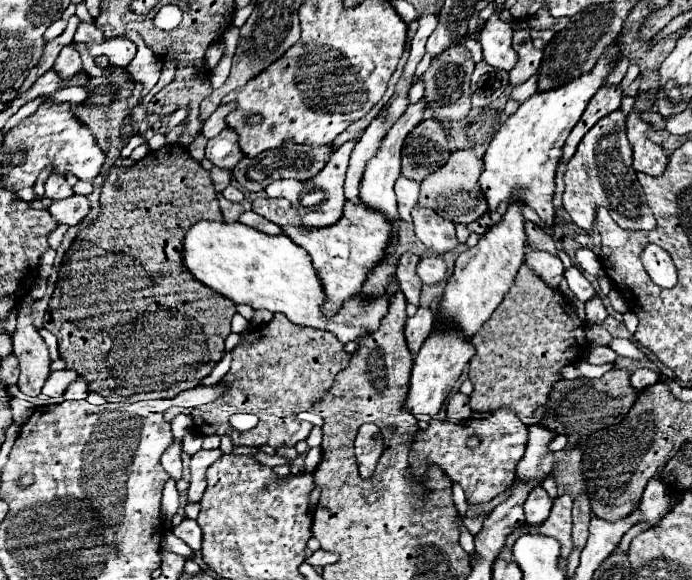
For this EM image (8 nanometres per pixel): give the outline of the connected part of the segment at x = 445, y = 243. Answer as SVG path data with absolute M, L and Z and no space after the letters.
M416 204L412 210L412 224L418 240L436 254L450 252L458 244L454 224L446 218L436 216L430 208L422 208Z

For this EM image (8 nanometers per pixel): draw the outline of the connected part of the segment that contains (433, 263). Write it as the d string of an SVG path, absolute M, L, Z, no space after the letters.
M428 254L418 262L418 276L424 284L438 284L446 276L446 264L440 256Z

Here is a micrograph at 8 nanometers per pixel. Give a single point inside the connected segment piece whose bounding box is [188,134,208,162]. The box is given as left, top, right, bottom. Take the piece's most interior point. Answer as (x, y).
(196, 149)

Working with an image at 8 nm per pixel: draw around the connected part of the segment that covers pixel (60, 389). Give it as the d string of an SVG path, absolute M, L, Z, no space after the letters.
M74 370L50 372L50 376L48 376L48 380L46 380L42 392L44 392L46 396L50 396L50 398L58 398L58 396L64 394L66 386L68 386L72 380L76 380L76 378L78 378L78 374L76 374Z

